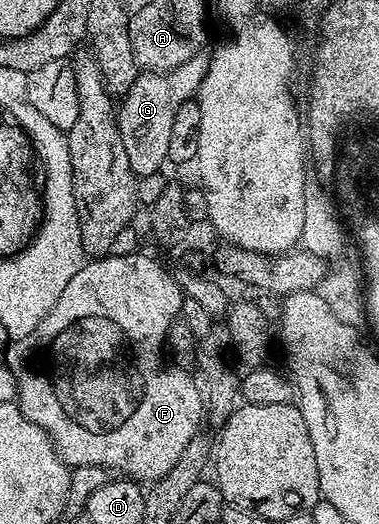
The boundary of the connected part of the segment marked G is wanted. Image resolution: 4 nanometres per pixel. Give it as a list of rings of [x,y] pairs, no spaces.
[[[196,55],[190,57],[185,63],[173,67],[167,73],[140,72],[133,87],[129,87],[129,91],[122,94],[121,104],[117,109],[121,143],[125,146],[125,156],[129,158],[129,167],[135,172],[136,178],[160,172],[164,168],[162,165],[168,164],[169,135],[173,128],[173,115],[177,115],[177,107],[181,107],[181,103],[192,100],[198,94],[201,83],[205,79],[207,63],[208,58],[206,56]]]

